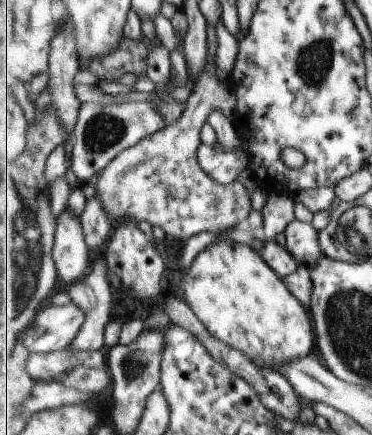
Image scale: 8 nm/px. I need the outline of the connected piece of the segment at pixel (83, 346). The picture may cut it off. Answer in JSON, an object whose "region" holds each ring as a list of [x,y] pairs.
{"region":[[[100,260],[92,263],[92,273],[88,274],[86,278],[71,285],[67,294],[70,296],[72,303],[78,306],[81,310],[84,310],[87,320],[80,330],[80,333],[75,336],[75,340],[68,346],[70,353],[80,352],[93,352],[105,350],[103,332],[108,326],[108,322],[111,322],[114,318],[115,311],[115,292],[112,291],[111,283],[108,282],[107,264],[102,264]]]}

